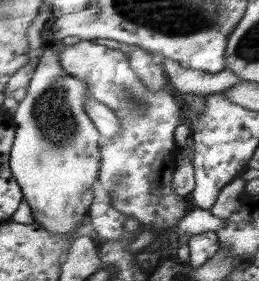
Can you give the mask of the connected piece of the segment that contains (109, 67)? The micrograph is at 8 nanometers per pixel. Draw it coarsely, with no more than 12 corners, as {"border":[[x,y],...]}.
{"border":[[80,40],[59,63],[123,131],[105,139],[110,205],[163,233],[193,205],[171,187],[179,107],[127,53]]}

